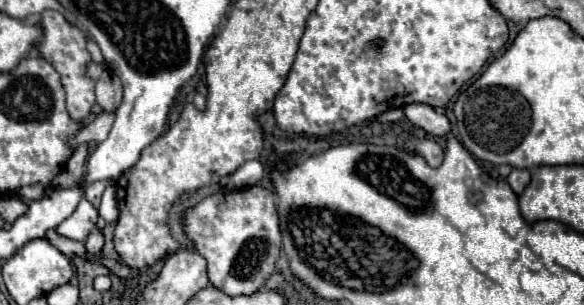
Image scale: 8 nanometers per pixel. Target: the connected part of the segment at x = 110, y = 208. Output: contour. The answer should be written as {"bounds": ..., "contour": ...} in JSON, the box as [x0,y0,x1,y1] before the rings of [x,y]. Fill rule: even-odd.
{"bounds":[100,186,118,224],"contour":[[[108,186],[106,190],[104,190],[104,196],[102,196],[102,202],[100,202],[100,216],[108,222],[108,224],[112,224],[112,222],[116,222],[116,218],[118,218],[118,206],[116,206],[116,196],[114,196],[114,186]]]}

